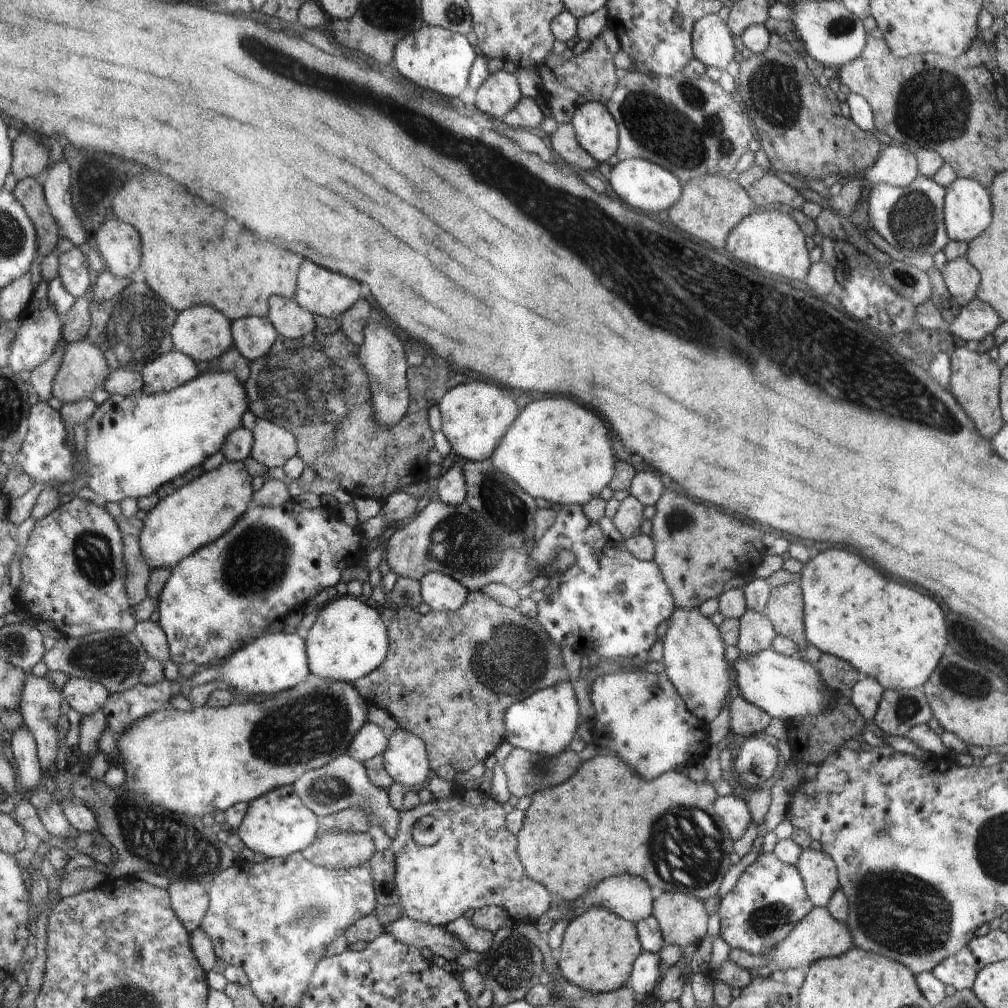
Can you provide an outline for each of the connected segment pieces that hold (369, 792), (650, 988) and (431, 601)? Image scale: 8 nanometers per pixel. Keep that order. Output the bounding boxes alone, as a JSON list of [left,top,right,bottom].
[[292,755,402,850],[628,951,662,997],[420,572,470,611]]

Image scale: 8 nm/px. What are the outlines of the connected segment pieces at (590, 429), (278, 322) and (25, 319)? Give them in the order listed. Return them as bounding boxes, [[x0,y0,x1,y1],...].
[[492,398,614,506],[268,295,318,339],[10,280,65,376]]

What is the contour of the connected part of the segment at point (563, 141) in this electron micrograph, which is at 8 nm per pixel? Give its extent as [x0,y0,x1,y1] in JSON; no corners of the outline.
[551,123,599,171]

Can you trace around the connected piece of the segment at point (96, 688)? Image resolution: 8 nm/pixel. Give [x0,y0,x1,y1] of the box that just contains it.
[63,678,111,716]

